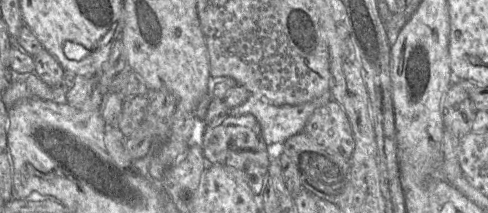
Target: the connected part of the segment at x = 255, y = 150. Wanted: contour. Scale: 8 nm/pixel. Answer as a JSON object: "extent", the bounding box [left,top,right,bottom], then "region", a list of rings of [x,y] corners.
{"extent":[202,115,270,197],"region":[[[229,115],[216,126],[206,126],[202,149],[207,165],[225,166],[233,177],[241,177],[255,197],[261,195],[268,175],[270,156],[260,125],[253,115]]]}

